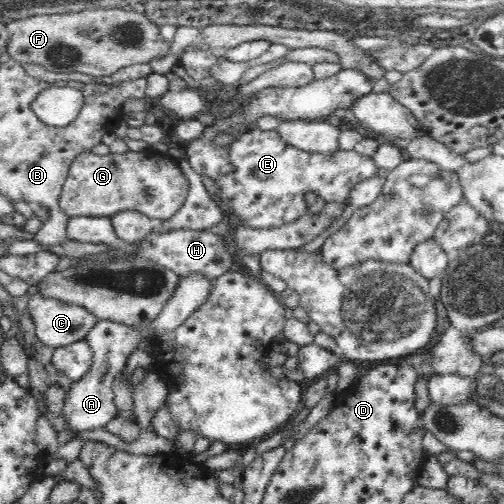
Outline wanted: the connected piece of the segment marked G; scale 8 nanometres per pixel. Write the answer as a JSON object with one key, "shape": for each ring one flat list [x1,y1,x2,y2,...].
{"shape":[[151,146,140,152,128,150,101,156,89,151,74,158,59,196,59,206,69,217,113,217,122,211,135,210,152,219,165,221,176,214,188,193,189,180,177,159]]}

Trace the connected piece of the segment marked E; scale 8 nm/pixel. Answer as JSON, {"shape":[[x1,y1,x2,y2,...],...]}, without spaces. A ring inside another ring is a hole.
{"shape":[[260,127,250,128,239,136,229,147,229,161,232,170,215,180,216,186,220,189,216,196,217,203,227,211,230,219,250,228,280,228,284,224,290,224,294,220,306,216,306,214,320,214,324,205,328,202,348,203,350,190,354,186,376,176,378,167,372,160,358,154,354,149,342,151,338,149,333,155,324,155,320,152,305,151,286,142,277,129,272,131,262,131],[308,192,316,192,319,198,314,204,308,205,304,196]]}

